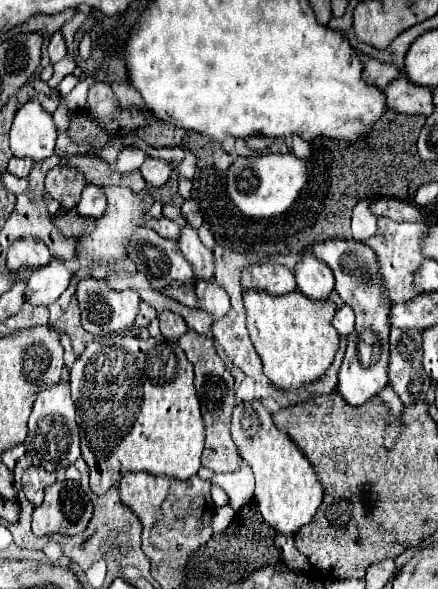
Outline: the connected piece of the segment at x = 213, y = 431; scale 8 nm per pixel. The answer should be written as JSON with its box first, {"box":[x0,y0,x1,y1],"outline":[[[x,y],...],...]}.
{"box":[179,329,241,473],"outline":[[[189,329],[183,339],[179,339],[179,347],[185,351],[187,359],[195,367],[195,389],[201,403],[201,415],[205,421],[205,451],[203,451],[203,467],[213,469],[215,473],[235,473],[241,467],[241,457],[237,455],[237,449],[231,441],[229,429],[231,429],[231,415],[237,407],[235,399],[235,381],[225,367],[223,359],[217,355],[213,341],[205,335],[197,335],[197,331]]]}

